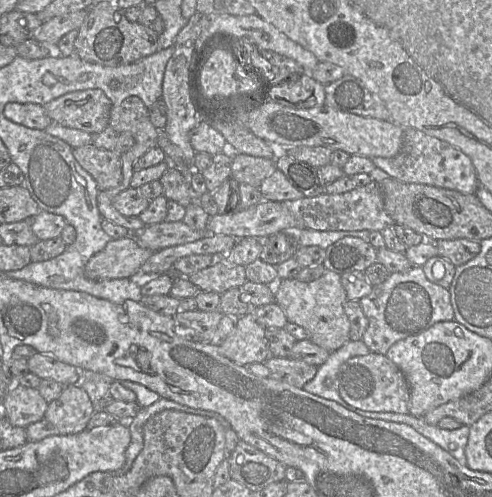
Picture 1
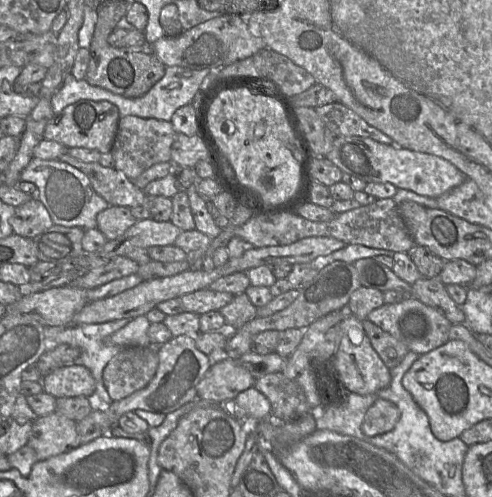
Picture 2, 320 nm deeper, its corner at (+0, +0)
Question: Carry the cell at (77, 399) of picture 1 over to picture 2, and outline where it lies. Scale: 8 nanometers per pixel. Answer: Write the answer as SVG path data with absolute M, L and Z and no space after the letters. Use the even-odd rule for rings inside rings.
M56 411L37 417L27 445L36 451L38 460L68 452L81 445L76 424Z

